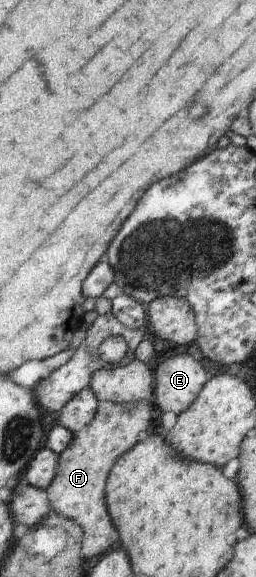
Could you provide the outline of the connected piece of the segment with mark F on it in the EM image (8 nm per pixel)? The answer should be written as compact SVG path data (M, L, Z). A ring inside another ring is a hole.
M101 400L94 421L75 434L68 449L59 454L57 476L47 489L47 494L54 512L76 521L84 530L81 553L84 560L100 557L102 553L110 551L116 541L120 541L120 533L112 525L106 507L106 479L116 461L140 441L140 433L151 428L156 414L155 406L149 402L117 404Z

